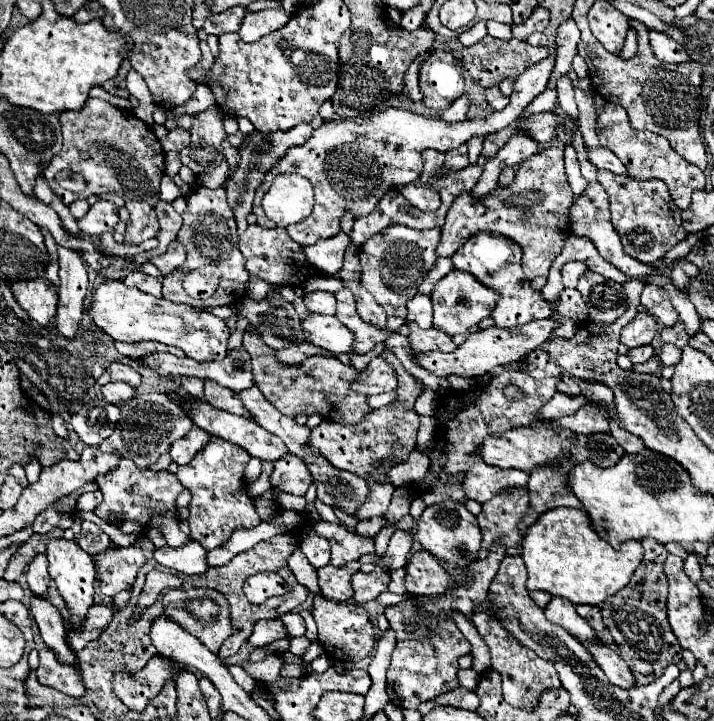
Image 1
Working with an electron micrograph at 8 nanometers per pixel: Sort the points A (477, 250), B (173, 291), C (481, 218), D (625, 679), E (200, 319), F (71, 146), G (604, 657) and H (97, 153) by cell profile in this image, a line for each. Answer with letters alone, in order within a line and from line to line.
A
B
C
D G
E
F H

